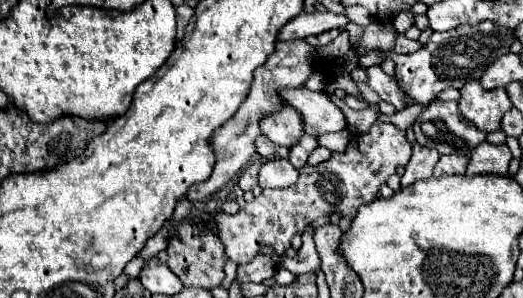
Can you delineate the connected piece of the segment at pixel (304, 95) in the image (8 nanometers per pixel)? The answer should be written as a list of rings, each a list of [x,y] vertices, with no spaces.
[[[299,87],[279,91],[279,95],[283,95],[283,99],[303,115],[305,131],[309,135],[321,137],[347,129],[347,119],[343,111],[329,99],[327,93],[317,93],[309,91],[307,87]]]

